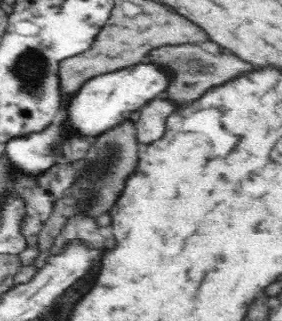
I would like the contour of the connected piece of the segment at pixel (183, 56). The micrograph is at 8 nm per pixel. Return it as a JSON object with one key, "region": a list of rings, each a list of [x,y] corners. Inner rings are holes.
{"region":[[[182,44],[182,46],[162,46],[158,50],[152,50],[150,52],[150,60],[152,64],[158,64],[158,66],[164,66],[166,70],[170,70],[170,74],[174,74],[168,86],[168,92],[166,92],[166,98],[174,100],[176,104],[186,104],[186,102],[192,102],[196,98],[200,98],[208,88],[212,86],[218,86],[218,84],[224,84],[244,72],[252,72],[254,66],[232,56],[232,54],[218,54],[218,56],[212,56],[208,54],[206,50],[190,44]],[[186,86],[192,86],[192,90],[186,90]]]}

